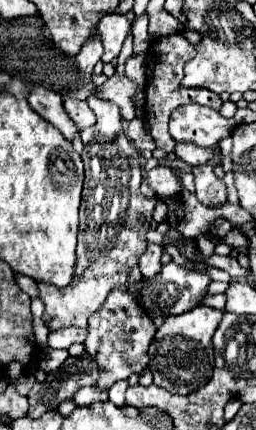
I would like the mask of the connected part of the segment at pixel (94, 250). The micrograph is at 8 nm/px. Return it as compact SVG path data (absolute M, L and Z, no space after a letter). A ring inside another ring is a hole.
M94 95L88 97L88 105L96 115L96 125L82 129L82 161L86 177L80 203L80 239L74 279L64 289L36 281L38 297L46 305L46 315L50 317L46 323L50 331L62 327L86 327L90 315L102 307L112 289L132 287L142 279L138 257L142 255L142 249L146 249L146 229L156 205L156 197L146 199L140 193L142 155L124 133L118 107Z

